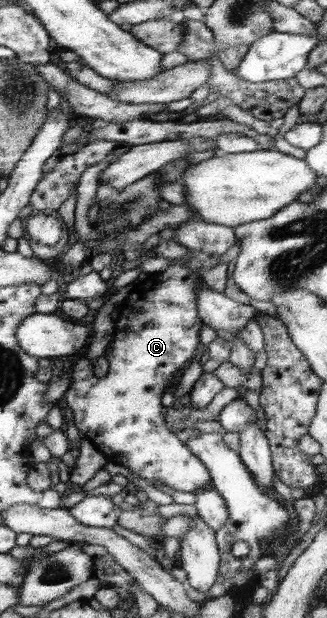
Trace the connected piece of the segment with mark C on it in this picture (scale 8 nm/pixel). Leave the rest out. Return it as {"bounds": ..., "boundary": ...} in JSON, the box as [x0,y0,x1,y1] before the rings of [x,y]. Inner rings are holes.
{"bounds":[63,250,219,493],"boundary":[[[190,250],[190,255],[183,257],[183,260],[174,261],[174,263],[165,271],[160,273],[151,274],[144,276],[139,279],[135,284],[133,291],[131,291],[129,297],[121,305],[118,311],[118,316],[114,322],[114,332],[112,335],[112,340],[107,347],[105,352],[105,359],[102,365],[92,364],[86,358],[76,358],[72,361],[70,373],[70,386],[69,389],[64,393],[63,403],[71,408],[73,413],[73,420],[77,429],[83,433],[84,437],[87,438],[91,443],[106,456],[109,461],[123,465],[127,467],[131,473],[135,473],[145,479],[147,483],[152,484],[153,481],[161,481],[165,485],[172,487],[175,491],[185,491],[185,493],[197,493],[197,491],[202,491],[202,489],[208,489],[208,487],[213,486],[213,479],[210,475],[208,467],[197,457],[193,455],[192,451],[189,451],[188,444],[181,441],[177,435],[173,435],[167,427],[165,427],[165,412],[163,411],[163,405],[161,405],[161,395],[165,393],[165,387],[171,383],[173,379],[173,373],[177,373],[183,365],[187,365],[193,355],[197,353],[197,347],[199,347],[199,327],[202,326],[201,318],[199,316],[199,311],[196,304],[196,291],[201,284],[205,284],[202,277],[199,276],[198,271],[210,270],[213,267],[219,265],[219,256],[209,255],[208,253],[203,253],[202,251],[192,251]]]}

